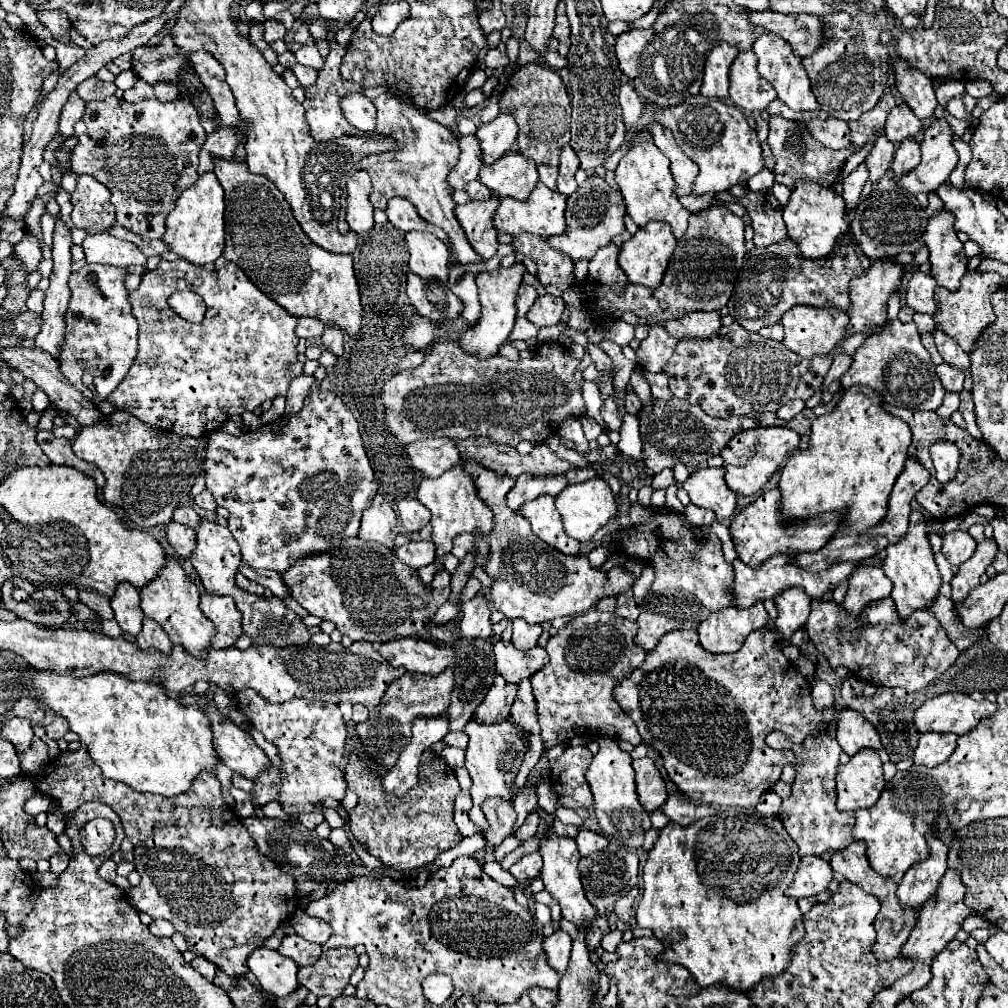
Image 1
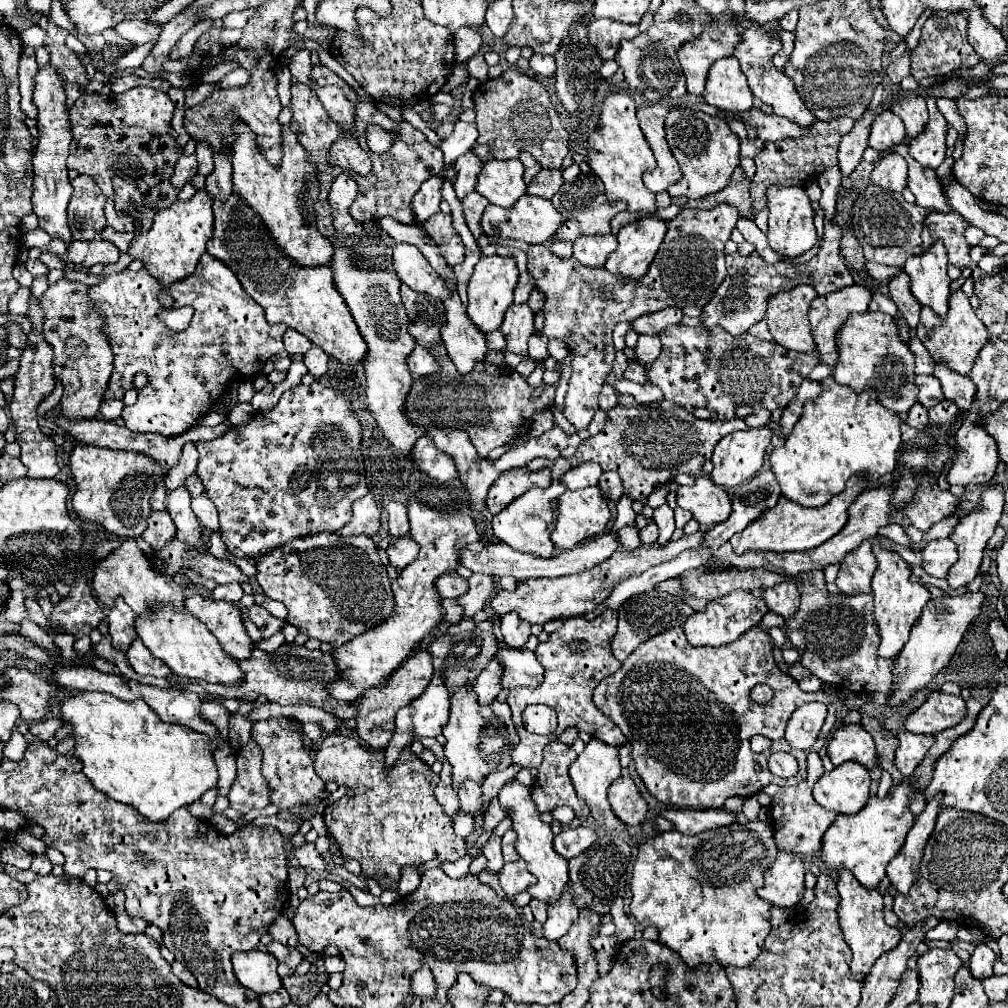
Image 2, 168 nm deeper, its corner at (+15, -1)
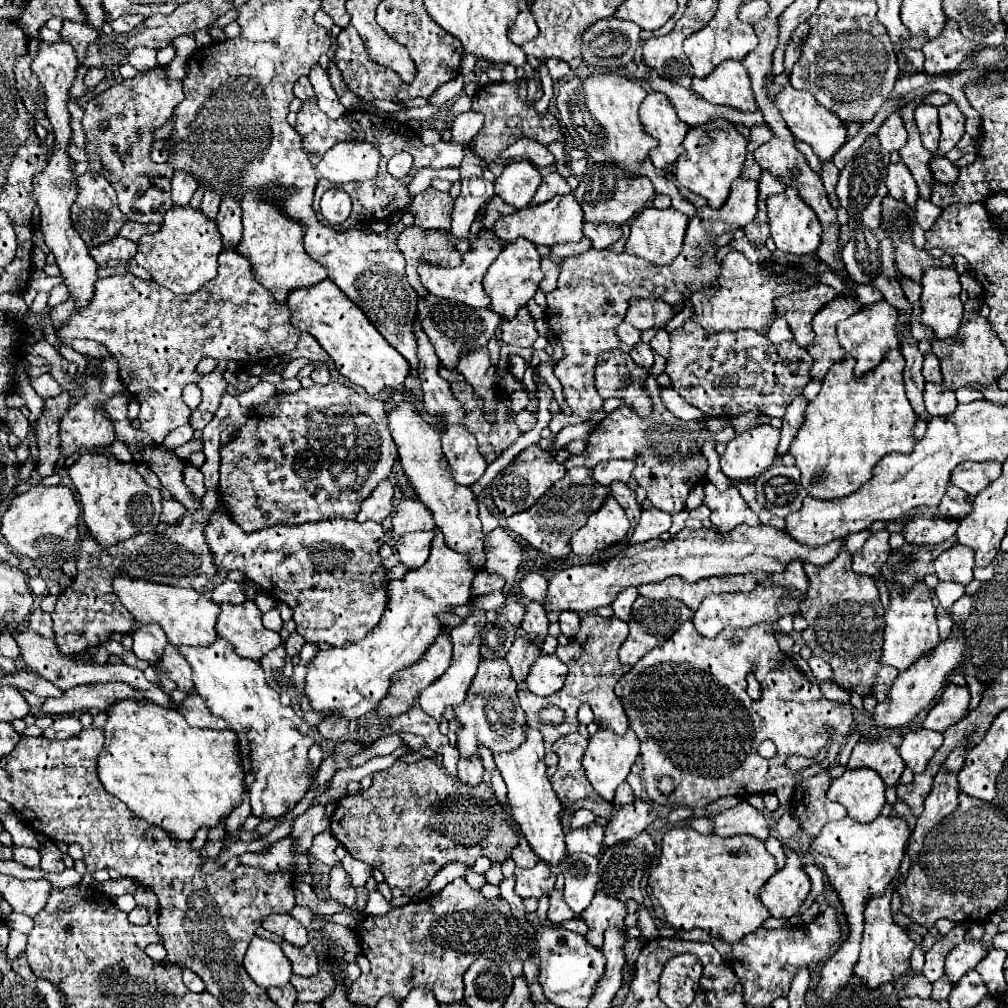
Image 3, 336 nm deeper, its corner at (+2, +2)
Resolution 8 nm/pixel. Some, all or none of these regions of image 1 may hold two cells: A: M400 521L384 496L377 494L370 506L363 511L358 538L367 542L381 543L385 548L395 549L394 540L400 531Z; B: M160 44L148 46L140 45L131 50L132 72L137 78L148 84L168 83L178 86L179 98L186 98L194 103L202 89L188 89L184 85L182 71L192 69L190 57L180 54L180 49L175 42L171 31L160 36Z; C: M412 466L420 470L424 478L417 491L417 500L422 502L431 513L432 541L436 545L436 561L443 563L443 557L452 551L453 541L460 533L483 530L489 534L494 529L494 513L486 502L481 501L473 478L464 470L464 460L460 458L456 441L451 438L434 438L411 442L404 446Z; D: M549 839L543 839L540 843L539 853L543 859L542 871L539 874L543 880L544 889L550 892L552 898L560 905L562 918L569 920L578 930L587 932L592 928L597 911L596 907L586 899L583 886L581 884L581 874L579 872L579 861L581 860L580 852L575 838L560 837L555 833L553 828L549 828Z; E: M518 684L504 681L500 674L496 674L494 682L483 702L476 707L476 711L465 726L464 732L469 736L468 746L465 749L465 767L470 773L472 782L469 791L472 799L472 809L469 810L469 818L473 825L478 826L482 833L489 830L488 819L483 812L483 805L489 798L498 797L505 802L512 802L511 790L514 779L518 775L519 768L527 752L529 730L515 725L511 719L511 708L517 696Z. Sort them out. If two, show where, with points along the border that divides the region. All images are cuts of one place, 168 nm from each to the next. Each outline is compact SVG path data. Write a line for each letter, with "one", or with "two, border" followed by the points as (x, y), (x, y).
A: one
B: one
C: two, border (461, 460), (438, 476), (428, 477)
D: one
E: two, border (471, 719), (485, 724), (509, 720)

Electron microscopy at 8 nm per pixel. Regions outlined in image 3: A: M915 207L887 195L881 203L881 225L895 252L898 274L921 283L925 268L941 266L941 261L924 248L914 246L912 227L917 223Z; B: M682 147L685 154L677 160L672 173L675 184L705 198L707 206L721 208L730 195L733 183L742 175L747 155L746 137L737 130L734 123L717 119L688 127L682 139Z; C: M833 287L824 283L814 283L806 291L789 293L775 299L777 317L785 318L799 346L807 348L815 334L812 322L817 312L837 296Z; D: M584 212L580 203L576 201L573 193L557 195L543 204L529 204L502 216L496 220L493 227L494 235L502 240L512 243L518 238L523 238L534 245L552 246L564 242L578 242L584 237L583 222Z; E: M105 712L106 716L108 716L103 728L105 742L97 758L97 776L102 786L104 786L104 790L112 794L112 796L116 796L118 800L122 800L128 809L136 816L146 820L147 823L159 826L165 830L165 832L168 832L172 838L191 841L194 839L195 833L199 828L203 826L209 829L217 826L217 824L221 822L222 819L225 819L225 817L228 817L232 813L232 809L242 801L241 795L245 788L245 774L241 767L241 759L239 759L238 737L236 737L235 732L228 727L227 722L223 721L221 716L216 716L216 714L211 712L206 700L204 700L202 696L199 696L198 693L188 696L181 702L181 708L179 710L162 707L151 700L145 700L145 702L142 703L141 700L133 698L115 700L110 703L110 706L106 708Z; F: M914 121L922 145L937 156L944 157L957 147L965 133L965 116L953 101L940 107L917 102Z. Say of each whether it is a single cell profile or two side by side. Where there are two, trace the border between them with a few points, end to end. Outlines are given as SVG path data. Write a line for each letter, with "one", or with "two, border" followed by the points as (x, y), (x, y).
A: one
B: one
C: one
D: one
E: two, border (179, 710), (179, 713), (192, 726), (230, 729)
F: two, border (939, 107), (938, 123), (940, 134), (936, 150), (937, 154)

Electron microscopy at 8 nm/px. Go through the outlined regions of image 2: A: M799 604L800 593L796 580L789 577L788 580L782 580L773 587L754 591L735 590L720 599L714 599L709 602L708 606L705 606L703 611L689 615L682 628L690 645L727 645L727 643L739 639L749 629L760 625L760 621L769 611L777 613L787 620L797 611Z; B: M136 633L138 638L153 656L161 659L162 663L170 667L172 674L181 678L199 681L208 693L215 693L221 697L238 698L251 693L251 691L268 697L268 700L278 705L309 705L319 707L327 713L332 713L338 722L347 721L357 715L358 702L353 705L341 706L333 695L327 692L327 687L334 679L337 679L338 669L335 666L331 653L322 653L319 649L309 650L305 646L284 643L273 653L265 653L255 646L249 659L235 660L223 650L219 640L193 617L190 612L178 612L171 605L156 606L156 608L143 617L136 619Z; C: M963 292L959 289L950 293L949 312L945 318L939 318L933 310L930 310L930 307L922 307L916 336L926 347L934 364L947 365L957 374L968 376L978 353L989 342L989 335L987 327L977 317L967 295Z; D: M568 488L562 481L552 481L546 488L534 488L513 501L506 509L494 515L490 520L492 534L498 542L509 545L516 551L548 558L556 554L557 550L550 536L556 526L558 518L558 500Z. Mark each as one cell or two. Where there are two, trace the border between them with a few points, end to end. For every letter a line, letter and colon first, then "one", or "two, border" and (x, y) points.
A: two, border (753, 591), (761, 600), (769, 610)
B: two, border (238, 661), (238, 666), (244, 678), (236, 685), (199, 681)
C: one
D: one

